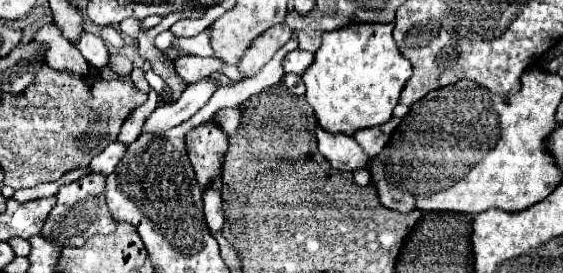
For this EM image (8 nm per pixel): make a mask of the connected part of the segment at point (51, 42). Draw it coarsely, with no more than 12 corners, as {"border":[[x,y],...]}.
{"border":[[47,22],[33,36],[55,70],[89,74],[81,52]]}

